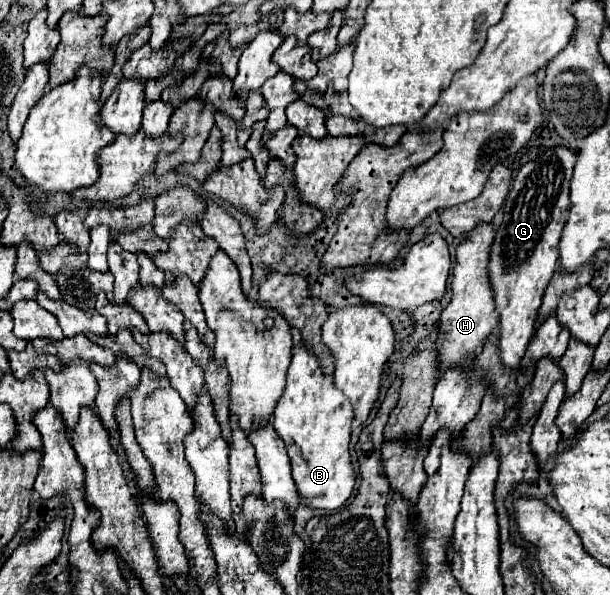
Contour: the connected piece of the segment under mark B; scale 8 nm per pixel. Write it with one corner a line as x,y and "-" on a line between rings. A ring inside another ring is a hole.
304,345
294,347
292,363
288,367
288,383
278,401
272,425
284,439
296,489
306,507
340,509
352,495
356,475
350,461
350,427
354,421
352,405
340,389
334,387
332,377
324,375
318,359

